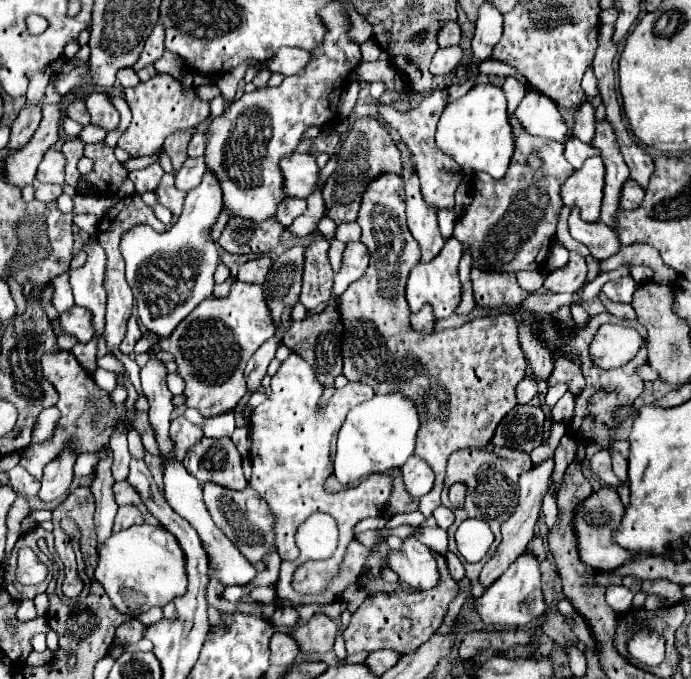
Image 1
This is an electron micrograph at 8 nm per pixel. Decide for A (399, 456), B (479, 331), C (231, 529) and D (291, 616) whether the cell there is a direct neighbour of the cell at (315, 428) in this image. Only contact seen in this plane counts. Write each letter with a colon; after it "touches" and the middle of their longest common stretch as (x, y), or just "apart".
A: touches (351, 409)
B: touches (364, 383)
C: touches (271, 511)
D: apart

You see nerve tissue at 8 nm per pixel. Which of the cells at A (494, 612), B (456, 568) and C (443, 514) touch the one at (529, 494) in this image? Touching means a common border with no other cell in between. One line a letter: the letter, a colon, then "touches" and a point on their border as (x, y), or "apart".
A: touches (506, 569)
B: apart
C: apart

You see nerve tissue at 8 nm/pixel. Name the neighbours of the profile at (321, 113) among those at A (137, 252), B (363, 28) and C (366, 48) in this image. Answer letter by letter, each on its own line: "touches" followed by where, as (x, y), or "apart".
A: touches (220, 186)
B: touches (349, 32)
C: touches (360, 52)

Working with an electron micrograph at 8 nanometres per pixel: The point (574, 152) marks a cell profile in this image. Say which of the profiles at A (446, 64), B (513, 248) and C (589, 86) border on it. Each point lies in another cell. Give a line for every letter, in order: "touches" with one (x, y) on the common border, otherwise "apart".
A: apart
B: touches (566, 159)
C: apart

